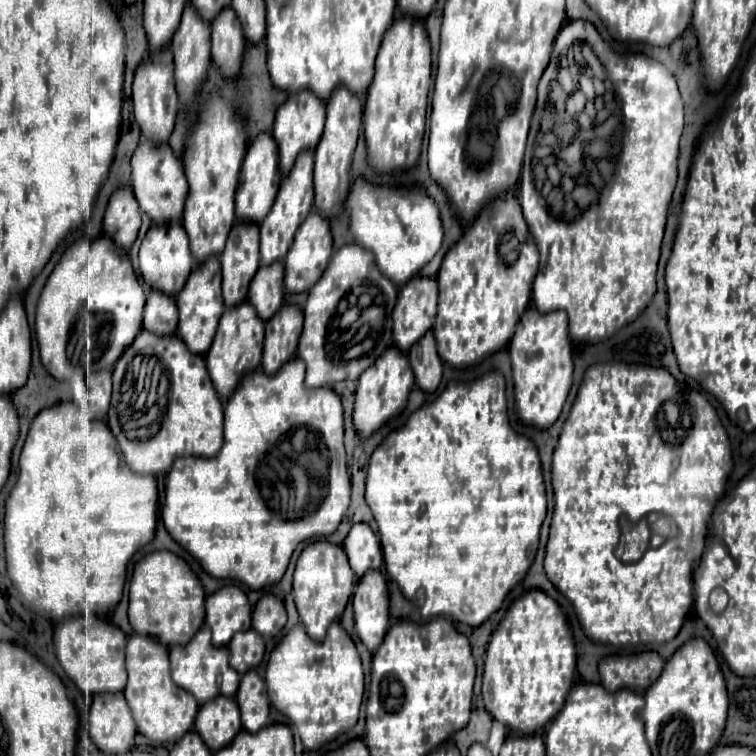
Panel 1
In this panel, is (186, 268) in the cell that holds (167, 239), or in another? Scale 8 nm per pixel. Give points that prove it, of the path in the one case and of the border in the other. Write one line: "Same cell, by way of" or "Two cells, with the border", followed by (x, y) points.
Same cell, by way of (166, 247), (168, 256)

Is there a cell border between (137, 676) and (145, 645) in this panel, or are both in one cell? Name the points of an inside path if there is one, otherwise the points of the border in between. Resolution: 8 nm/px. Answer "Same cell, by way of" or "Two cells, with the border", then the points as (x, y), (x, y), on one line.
Same cell, by way of (137, 675), (154, 662)

